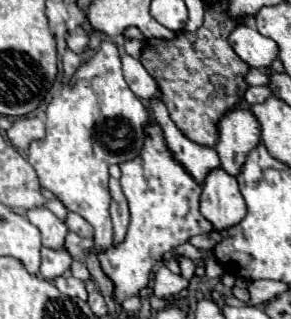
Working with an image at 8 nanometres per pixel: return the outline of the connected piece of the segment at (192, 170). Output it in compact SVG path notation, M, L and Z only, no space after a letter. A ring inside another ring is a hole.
M153 99L151 109L153 109L153 119L159 123L161 133L165 137L165 147L173 153L173 159L181 161L181 165L189 169L189 175L201 185L201 181L205 181L205 173L221 165L217 151L213 147L197 145L191 139L187 139L181 133L181 129L177 129L177 125L171 121L163 101Z

